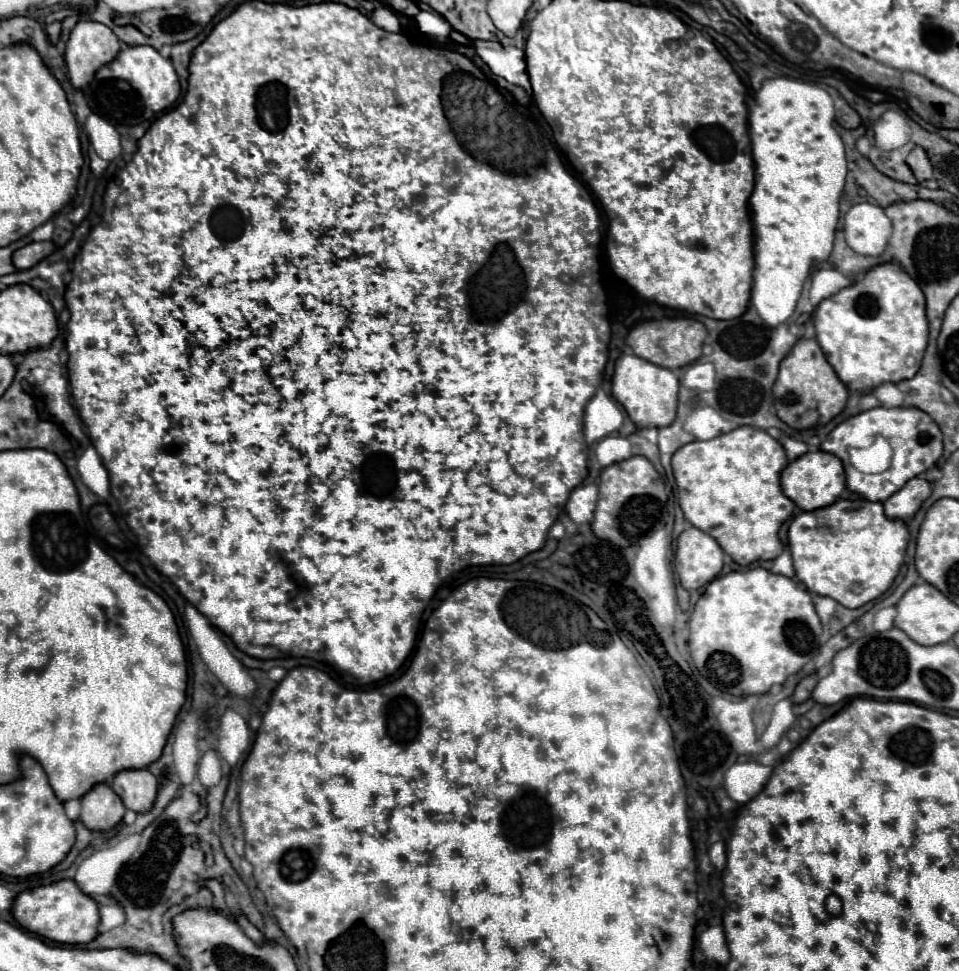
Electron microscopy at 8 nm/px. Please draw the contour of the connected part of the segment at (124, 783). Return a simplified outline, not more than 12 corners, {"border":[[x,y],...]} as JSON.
{"border":[[147,767],[119,771],[107,783],[125,807],[149,811],[157,779]]}

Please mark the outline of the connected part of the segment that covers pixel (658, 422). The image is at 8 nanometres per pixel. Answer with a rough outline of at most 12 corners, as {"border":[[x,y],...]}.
{"border":[[633,353],[613,397],[639,429],[671,425],[679,379]]}

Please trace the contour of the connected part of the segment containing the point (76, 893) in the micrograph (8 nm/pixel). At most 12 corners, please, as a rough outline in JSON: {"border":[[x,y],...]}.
{"border":[[73,879],[15,897],[31,933],[63,945],[97,937],[99,907]]}

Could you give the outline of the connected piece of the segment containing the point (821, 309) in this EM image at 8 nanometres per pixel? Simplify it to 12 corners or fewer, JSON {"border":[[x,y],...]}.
{"border":[[895,261],[823,299],[817,341],[849,391],[911,379],[925,295]]}

